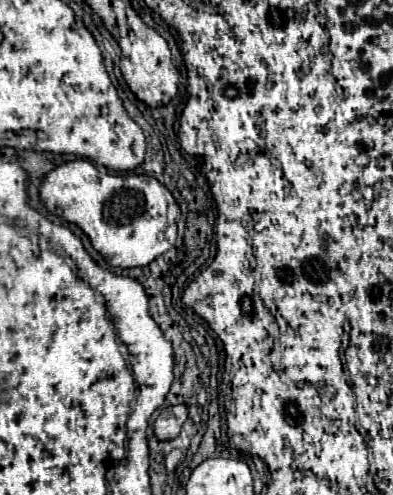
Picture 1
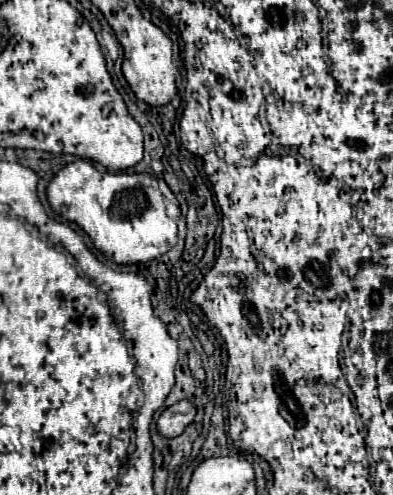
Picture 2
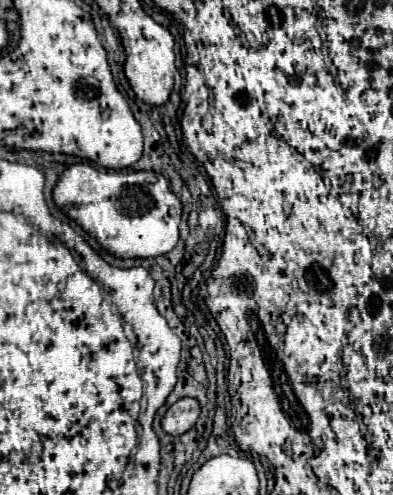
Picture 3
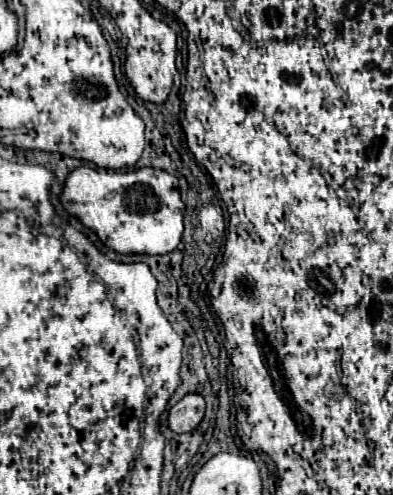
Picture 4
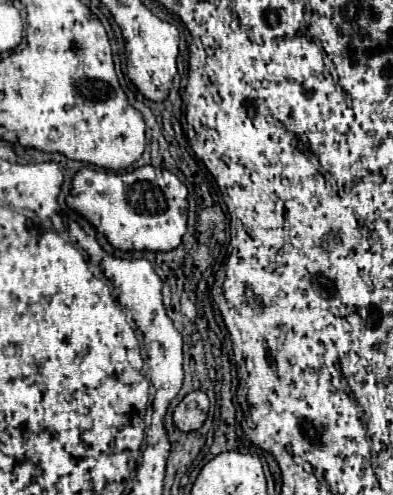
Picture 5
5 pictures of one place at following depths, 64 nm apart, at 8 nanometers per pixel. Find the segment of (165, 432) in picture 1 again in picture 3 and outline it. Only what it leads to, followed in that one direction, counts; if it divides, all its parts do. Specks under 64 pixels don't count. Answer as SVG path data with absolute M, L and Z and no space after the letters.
M180 398L174 406L168 408L164 420L162 420L162 428L172 434L184 434L190 428L194 428L196 420L200 416L200 404L196 398Z

